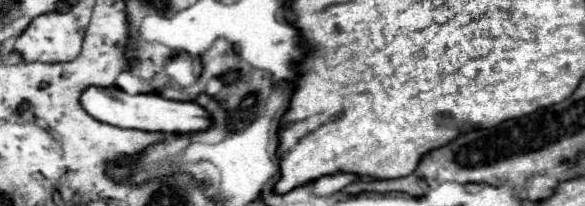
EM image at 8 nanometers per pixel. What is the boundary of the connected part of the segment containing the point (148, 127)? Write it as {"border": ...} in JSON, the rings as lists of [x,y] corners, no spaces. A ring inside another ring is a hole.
{"border":[[[86,87],[80,95],[80,105],[84,111],[108,125],[140,131],[160,131],[160,133],[192,133],[210,127],[210,115],[192,101],[170,101],[154,93],[130,95],[118,87]]]}

